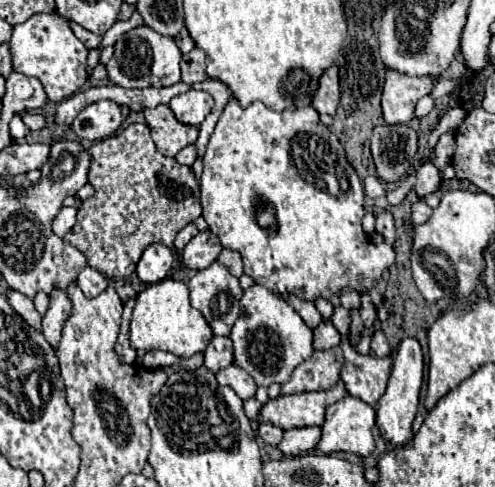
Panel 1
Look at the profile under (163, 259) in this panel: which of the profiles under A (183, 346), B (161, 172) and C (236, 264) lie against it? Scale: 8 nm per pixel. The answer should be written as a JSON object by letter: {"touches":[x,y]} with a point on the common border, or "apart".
{"A":{"touches":[159,281]},"B":{"touches":[147,246]},"C":"apart"}

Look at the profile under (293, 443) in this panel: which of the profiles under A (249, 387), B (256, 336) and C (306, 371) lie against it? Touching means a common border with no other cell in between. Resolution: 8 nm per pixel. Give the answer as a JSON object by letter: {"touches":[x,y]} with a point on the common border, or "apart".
{"A":"apart","B":"apart","C":"apart"}

